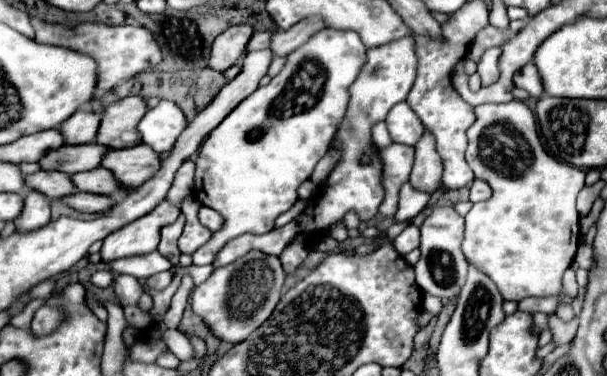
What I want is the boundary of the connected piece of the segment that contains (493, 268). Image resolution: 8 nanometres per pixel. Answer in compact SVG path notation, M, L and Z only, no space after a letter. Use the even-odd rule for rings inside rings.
M521 101L501 105L485 103L475 107L475 123L467 129L467 139L469 147L465 159L475 177L489 183L493 195L487 201L475 203L465 215L465 257L499 287L507 301L543 295L559 297L561 277L573 261L579 245L579 213L575 209L575 197L585 185L583 169L551 159L551 155L545 153L535 129L535 117Z

